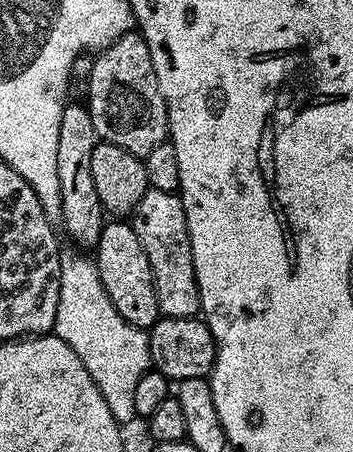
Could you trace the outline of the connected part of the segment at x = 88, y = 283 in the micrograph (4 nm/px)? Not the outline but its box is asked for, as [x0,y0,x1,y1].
[53,255,153,425]

